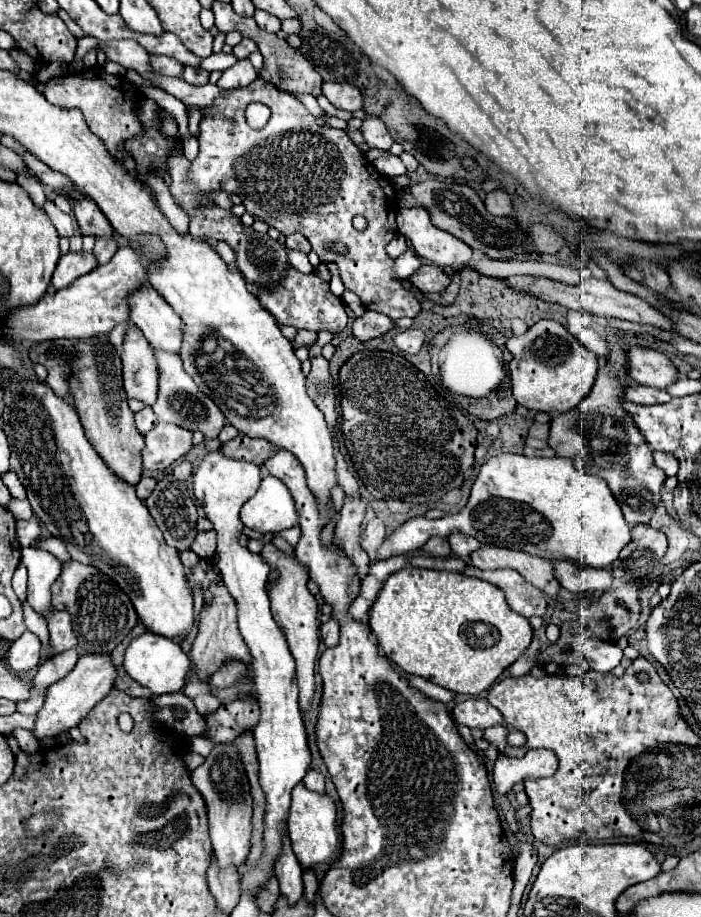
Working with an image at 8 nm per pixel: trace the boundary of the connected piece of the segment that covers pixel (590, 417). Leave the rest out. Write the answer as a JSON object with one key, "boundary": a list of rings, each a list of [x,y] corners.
{"boundary":[[[624,345],[610,347],[610,363],[600,367],[590,395],[586,395],[586,399],[582,399],[572,411],[552,419],[548,445],[558,457],[570,457],[578,469],[602,477],[616,497],[628,525],[646,525],[650,523],[654,509],[660,505],[660,489],[666,475],[656,469],[652,463],[652,451],[642,443],[642,435],[634,431],[634,423],[626,419],[622,407],[618,407],[624,395],[622,387],[626,385],[624,349]]]}

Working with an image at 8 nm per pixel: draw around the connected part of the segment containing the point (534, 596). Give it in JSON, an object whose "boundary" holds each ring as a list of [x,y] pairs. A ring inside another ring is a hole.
{"boundary":[[[468,565],[468,569],[464,571],[464,575],[470,575],[470,577],[478,577],[478,579],[484,579],[496,587],[500,587],[504,593],[506,593],[506,599],[508,599],[508,605],[524,615],[526,619],[538,615],[542,617],[546,613],[546,595],[536,589],[532,583],[528,583],[518,571],[512,571],[512,569],[496,569],[496,571],[482,571],[482,569],[476,569],[472,565]]]}

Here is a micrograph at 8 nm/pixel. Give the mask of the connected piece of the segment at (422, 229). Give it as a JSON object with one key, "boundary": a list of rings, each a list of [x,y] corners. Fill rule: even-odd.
{"boundary":[[[422,207],[400,209],[398,215],[398,231],[412,241],[412,247],[418,257],[438,267],[452,267],[456,263],[468,263],[472,257],[472,249],[456,239],[454,235],[436,229],[430,223],[428,211]]]}

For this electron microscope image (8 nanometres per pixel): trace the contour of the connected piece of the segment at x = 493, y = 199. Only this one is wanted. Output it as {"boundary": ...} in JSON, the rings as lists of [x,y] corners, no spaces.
{"boundary":[[[492,191],[486,195],[486,209],[496,217],[510,217],[512,215],[512,203],[508,193],[504,191]]]}

